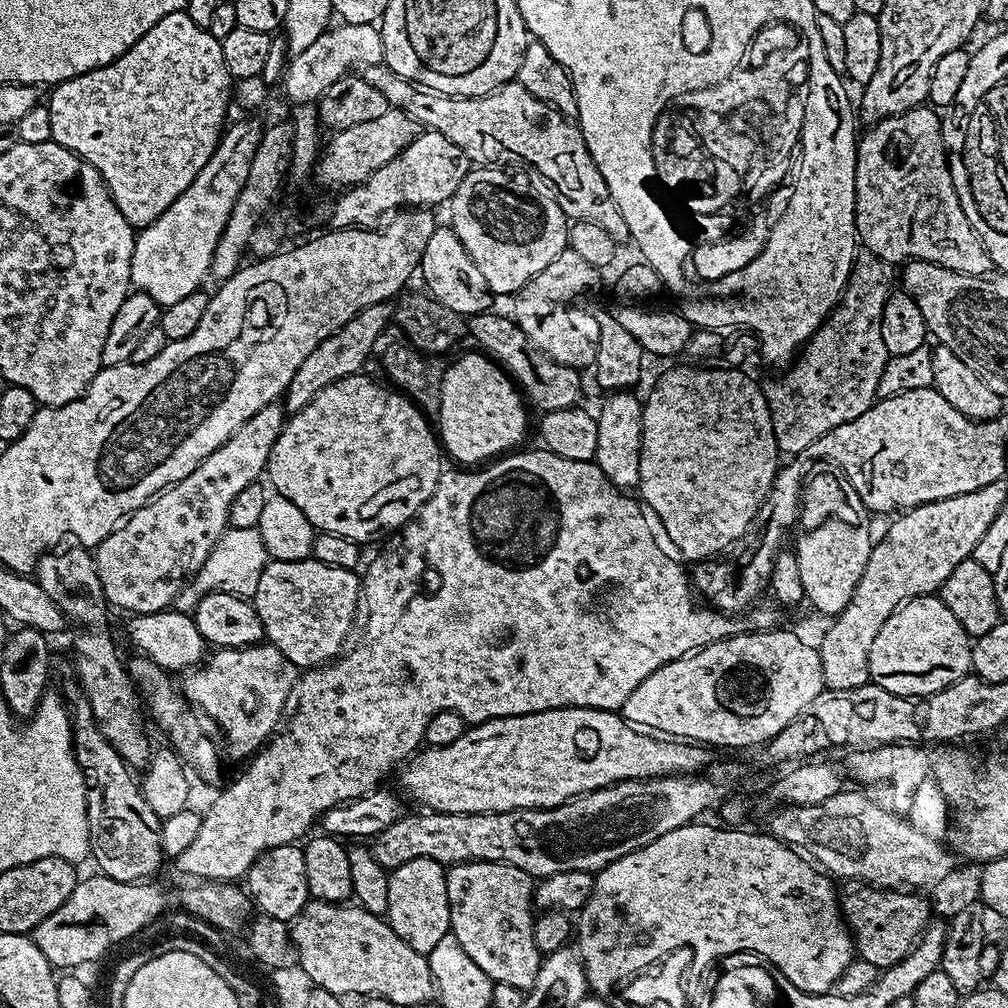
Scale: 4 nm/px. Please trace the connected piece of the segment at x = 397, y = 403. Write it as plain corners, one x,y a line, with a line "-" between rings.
364,375
347,376
330,386
326,386
321,392
314,394
312,401
306,406
302,406
302,410
291,413
285,419
284,429
280,431
274,446
270,450
270,458
266,469
267,483
269,485
272,483
276,487
273,488
275,495
285,496
287,500
294,502
294,506
298,506
298,510
302,510
302,514
306,514
306,518
312,523
313,529
357,542
365,542
364,540
372,540
375,536
382,535
381,537
383,537
385,534
400,531
409,520
415,518
416,511
428,501
430,494
434,494
442,471
442,465
440,465
442,448
438,443
438,436
433,425
432,428
428,425
429,417
421,412
407,396
396,390
387,392
382,385
375,384
370,377

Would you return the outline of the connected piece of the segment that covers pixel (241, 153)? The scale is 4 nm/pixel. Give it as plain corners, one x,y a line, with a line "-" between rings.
240,120
225,127
210,162
198,170
198,178
182,190
182,194
158,219
136,232
136,245
130,262
130,284
145,292
154,302
167,306
186,298
201,287
204,274
209,273
214,246
226,230
230,210
238,202
238,194
250,174
254,150
258,150
262,124
256,120

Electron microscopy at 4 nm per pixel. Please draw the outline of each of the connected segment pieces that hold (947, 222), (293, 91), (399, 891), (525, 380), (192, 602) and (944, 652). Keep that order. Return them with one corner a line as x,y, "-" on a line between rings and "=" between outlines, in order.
928,106
912,108
875,121
872,129
859,137
856,234
863,247
889,262
925,260
962,274
988,276
994,265
958,202
948,169
942,120
935,114
=
340,22
331,30
324,32
322,38
317,38
306,50
302,50
302,54
292,56
287,61
282,85
284,84
285,94
293,100
293,105
309,104
319,101
320,95
340,77
363,70
366,66
378,66
382,63
384,47
382,34
376,24
=
418,858
414,862
406,862
402,866
391,869
388,880
389,908
386,913
388,924
396,931
398,938
402,938
402,942
414,946
414,950
425,954
434,950
434,946
438,946
438,942
442,942
442,938
449,935
452,926
450,922
450,902
446,890
448,878
445,865
434,862
430,858
=
489,310
469,316
466,320
466,332
469,337
472,335
481,344
479,347
508,373
518,385
519,391
527,397
530,404
532,399
533,406
540,408
541,413
574,408
581,403
581,373
570,366
554,362
541,348
535,348
511,315
499,316
496,310
=
259,527
228,528
218,538
214,550
210,550
210,558
206,558
202,570
198,570
198,574
180,591
175,607
180,610
195,609
196,603
208,592
225,592
231,596
245,598
255,597
258,578
262,578
262,570
268,565
269,559
=
939,595
920,596
917,600
907,600
894,614
890,614
890,618
886,618
886,626
878,630
878,638
874,638
874,646
870,646
868,675
871,683
882,686
882,690
890,690
890,694
909,698
927,698
972,672
972,646
973,641
968,632
962,630
958,618
954,618
954,614
946,610

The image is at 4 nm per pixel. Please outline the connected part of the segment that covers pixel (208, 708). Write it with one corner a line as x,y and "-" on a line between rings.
267,642
258,643
252,648
222,648
213,653
213,656
211,653
199,667
183,677
185,680
184,684
182,683
182,691
189,704
199,709
209,721
216,720
217,726
224,731
224,736
228,739
229,750
234,755
251,757
265,747
281,727
286,709
296,691
298,669
274,645

